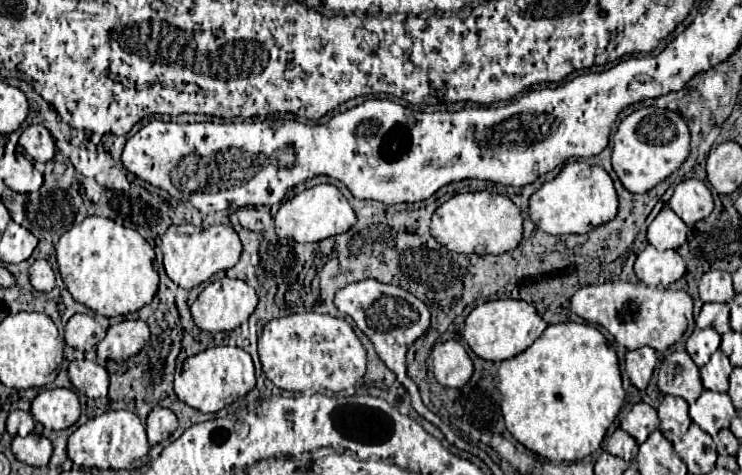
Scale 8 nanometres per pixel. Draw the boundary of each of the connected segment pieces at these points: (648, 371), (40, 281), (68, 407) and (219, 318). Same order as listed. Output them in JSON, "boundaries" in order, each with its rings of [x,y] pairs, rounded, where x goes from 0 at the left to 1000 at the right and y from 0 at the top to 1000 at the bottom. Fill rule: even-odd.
{"boundaries":[[[[867,728],[867,733],[858,733],[858,737],[845,741],[842,779],[845,779],[848,796],[850,796],[850,808],[858,813],[861,821],[869,821],[872,817],[883,771],[885,771],[885,749],[883,749],[883,737],[880,733]]],[[[47,547],[39,564],[39,585],[47,611],[69,615],[74,606],[74,573],[63,547]]],[[[90,817],[53,825],[42,846],[42,872],[66,905],[85,905],[104,888],[109,859],[104,829]]],[[[298,585],[298,589],[284,594],[268,619],[268,627],[257,644],[257,661],[260,661],[260,678],[276,699],[311,699],[336,674],[344,644],[346,644],[346,619],[333,594]]]]}

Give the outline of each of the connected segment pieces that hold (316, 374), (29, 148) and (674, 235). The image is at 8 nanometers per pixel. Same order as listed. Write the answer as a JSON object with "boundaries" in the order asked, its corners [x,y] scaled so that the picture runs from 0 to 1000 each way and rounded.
{"boundaries":[[[[427,657],[392,661],[365,674],[349,709],[349,754],[357,792],[389,825],[449,821],[460,825],[478,813],[492,787],[492,733],[476,691],[462,669]]],[[[55,261],[36,265],[31,274],[31,282],[28,282],[24,301],[50,341],[66,341],[74,328],[74,316],[77,316],[69,278],[61,265],[55,265]]],[[[896,434],[872,480],[872,505],[885,526],[899,522],[912,526],[923,509],[923,501],[926,501],[926,476],[902,434]]]]}

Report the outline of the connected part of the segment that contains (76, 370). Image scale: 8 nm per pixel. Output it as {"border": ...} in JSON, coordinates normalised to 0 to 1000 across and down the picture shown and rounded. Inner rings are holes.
{"border":[[[98,758],[93,766],[96,808],[117,838],[142,838],[147,817],[147,787],[139,771],[120,758]]]}

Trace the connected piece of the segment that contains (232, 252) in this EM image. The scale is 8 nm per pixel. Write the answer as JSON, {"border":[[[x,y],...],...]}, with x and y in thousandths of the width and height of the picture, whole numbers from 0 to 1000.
{"border":[[[244,472],[225,480],[225,488],[217,501],[217,526],[225,581],[244,606],[263,606],[271,594],[282,589],[290,573],[306,568],[319,556],[325,539],[325,505],[309,472],[282,480],[263,480],[260,472]]]}

